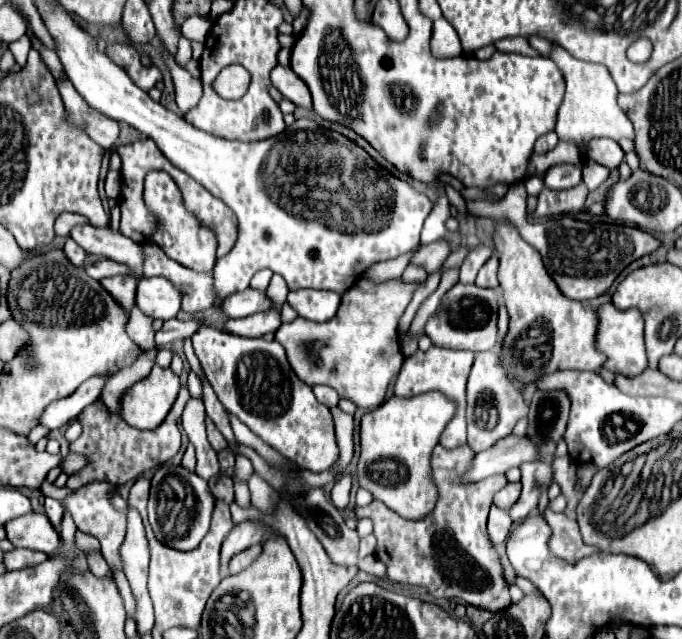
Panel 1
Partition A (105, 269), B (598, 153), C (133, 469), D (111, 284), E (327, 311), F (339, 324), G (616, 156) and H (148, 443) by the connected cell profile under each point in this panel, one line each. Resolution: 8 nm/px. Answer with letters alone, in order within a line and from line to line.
A
B G
C H
D
E
F

